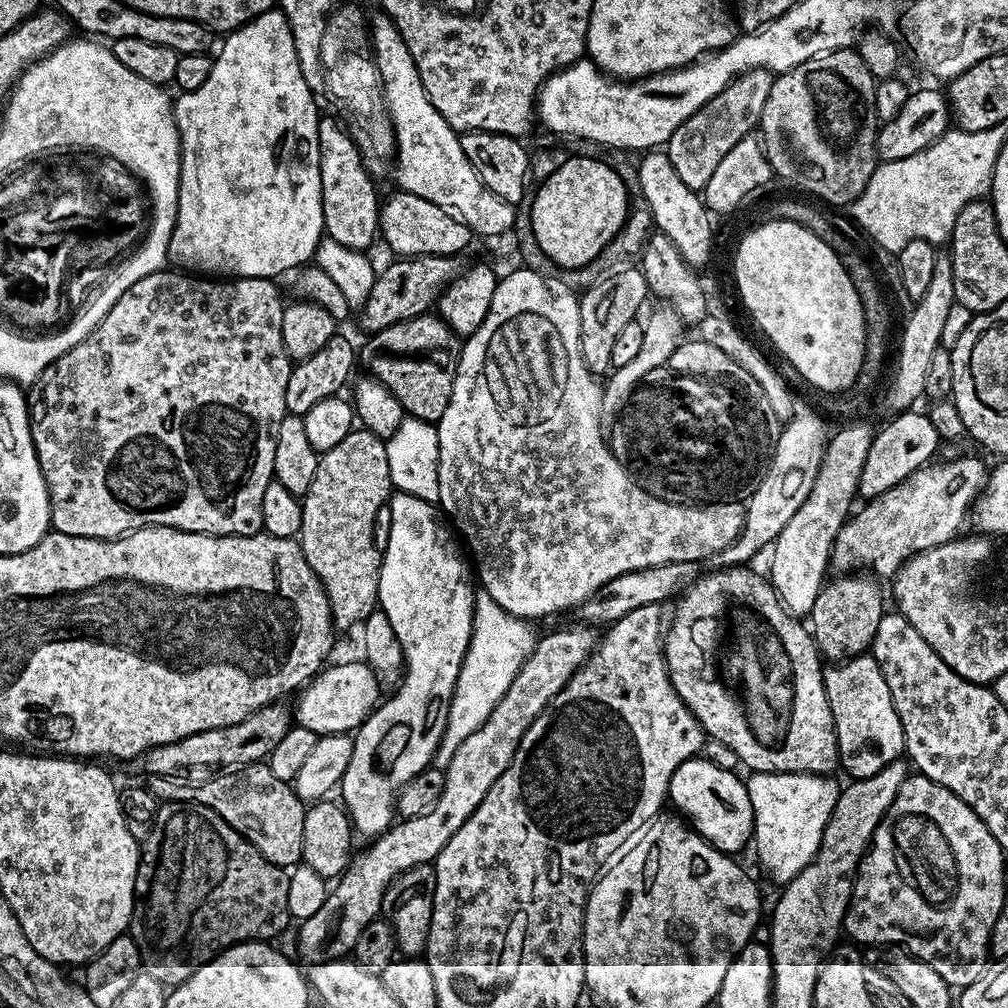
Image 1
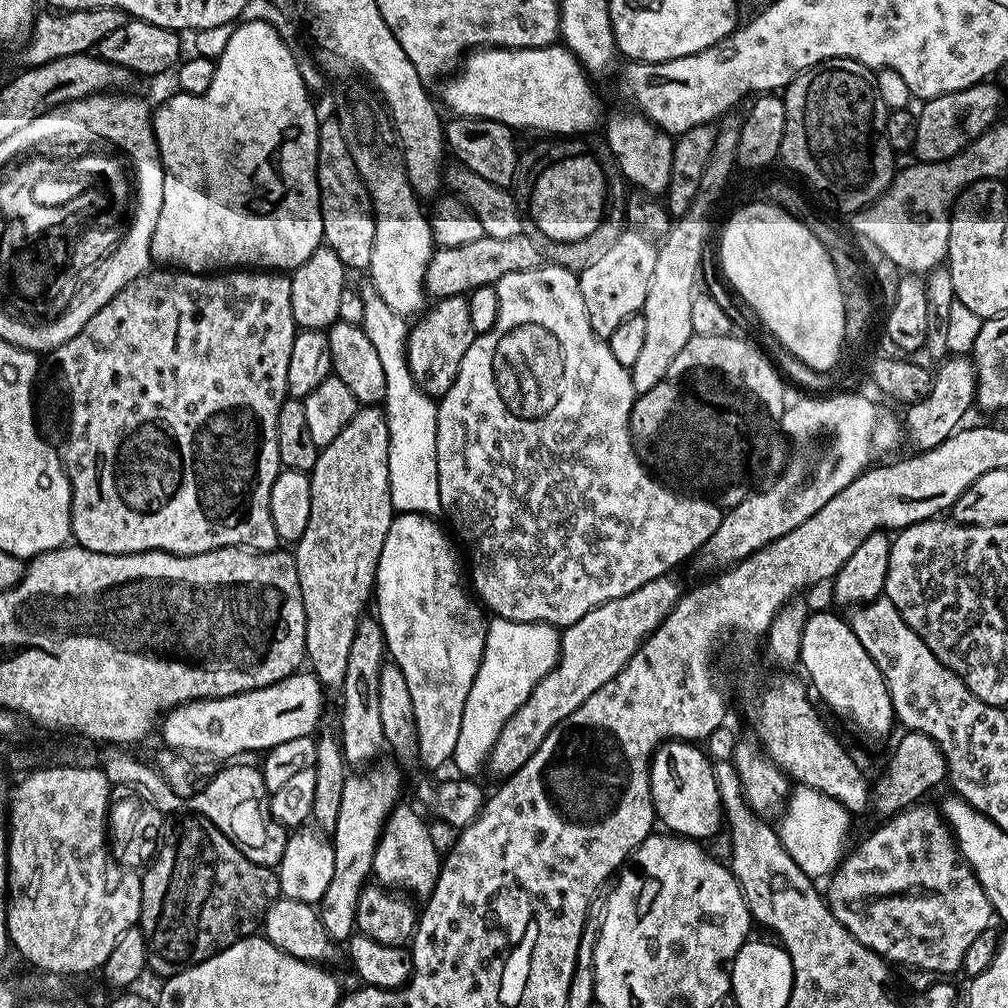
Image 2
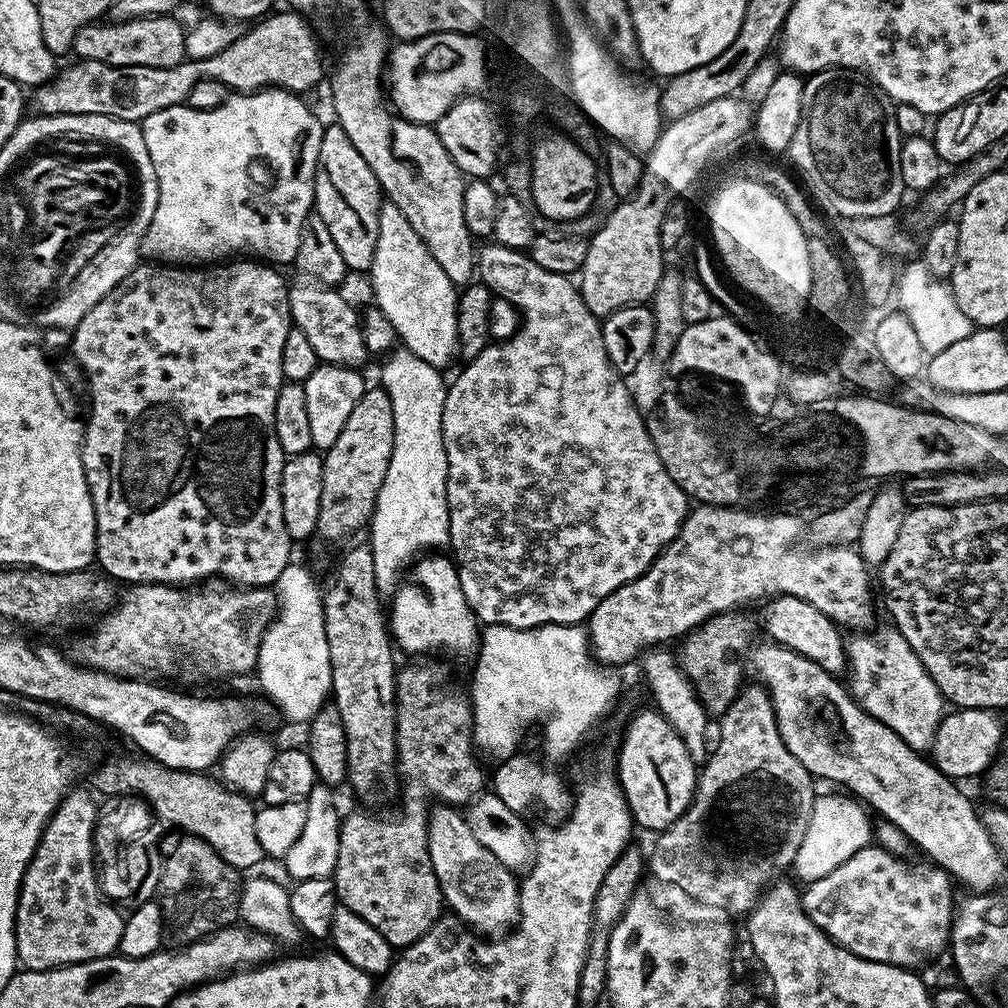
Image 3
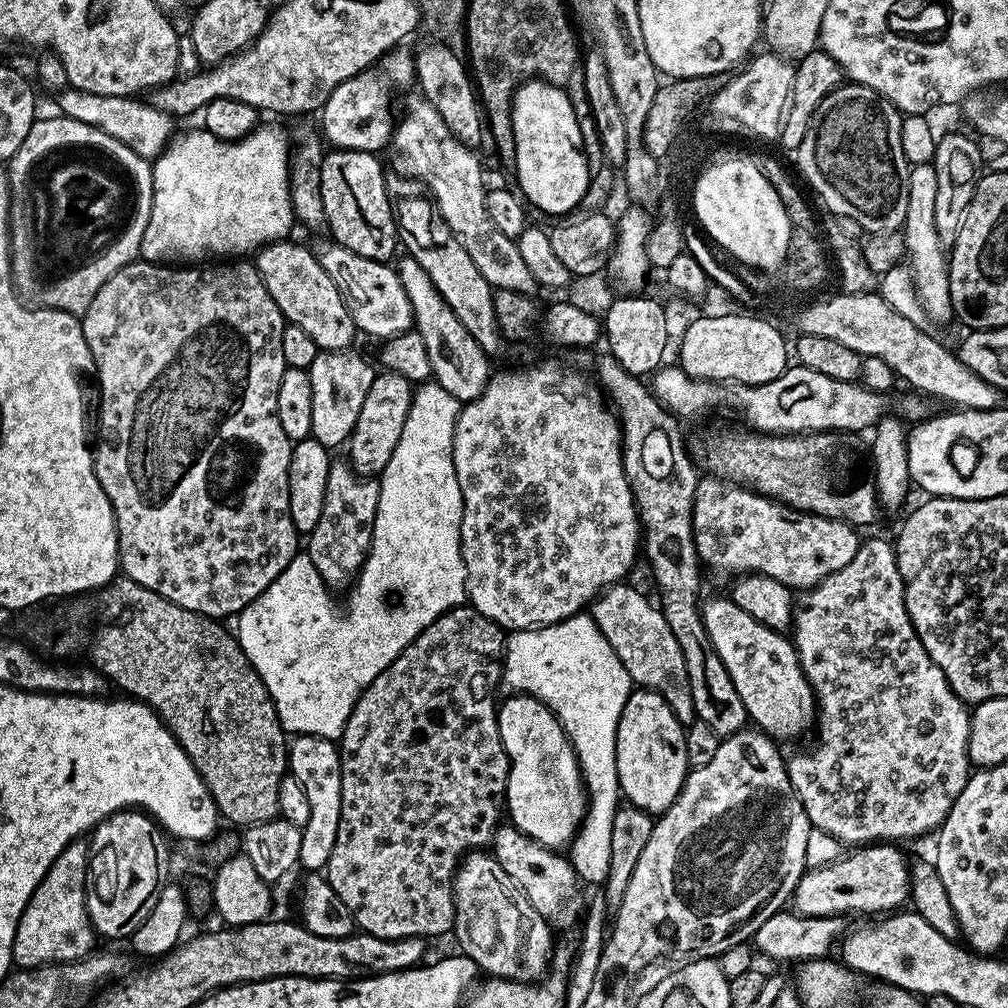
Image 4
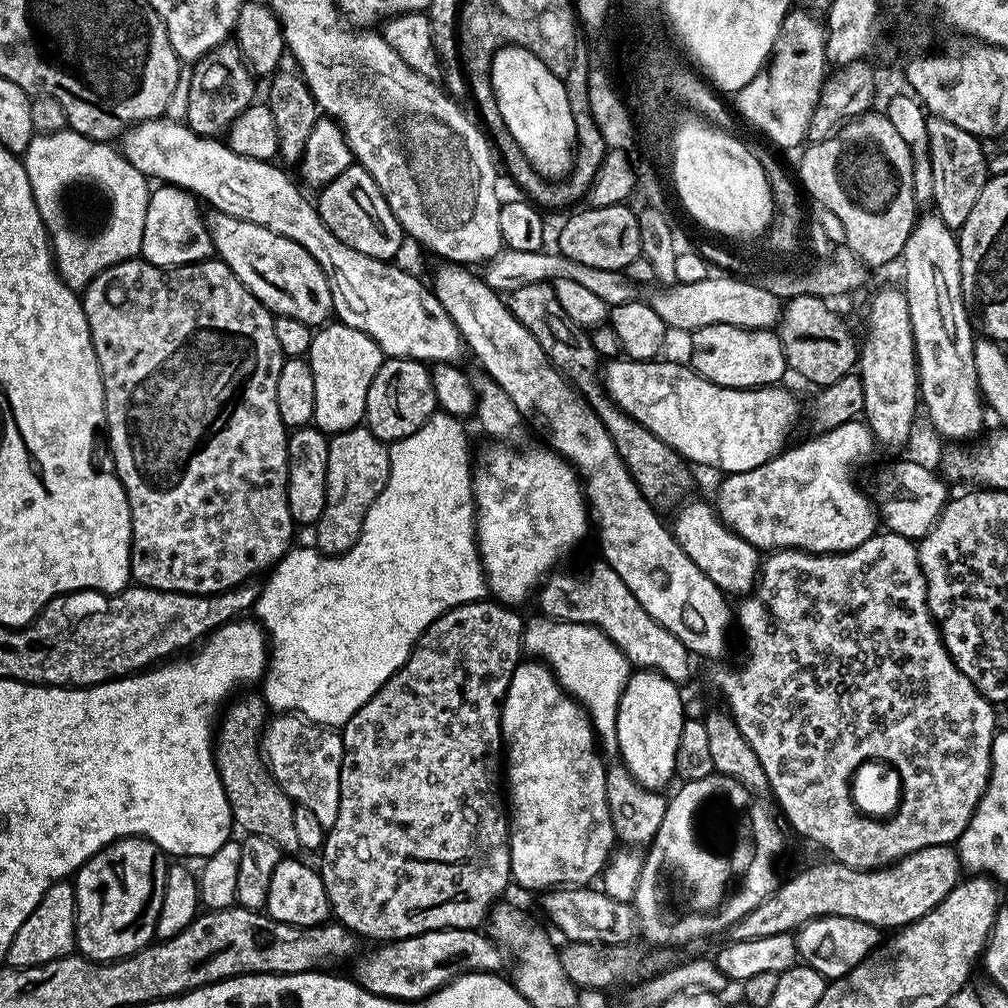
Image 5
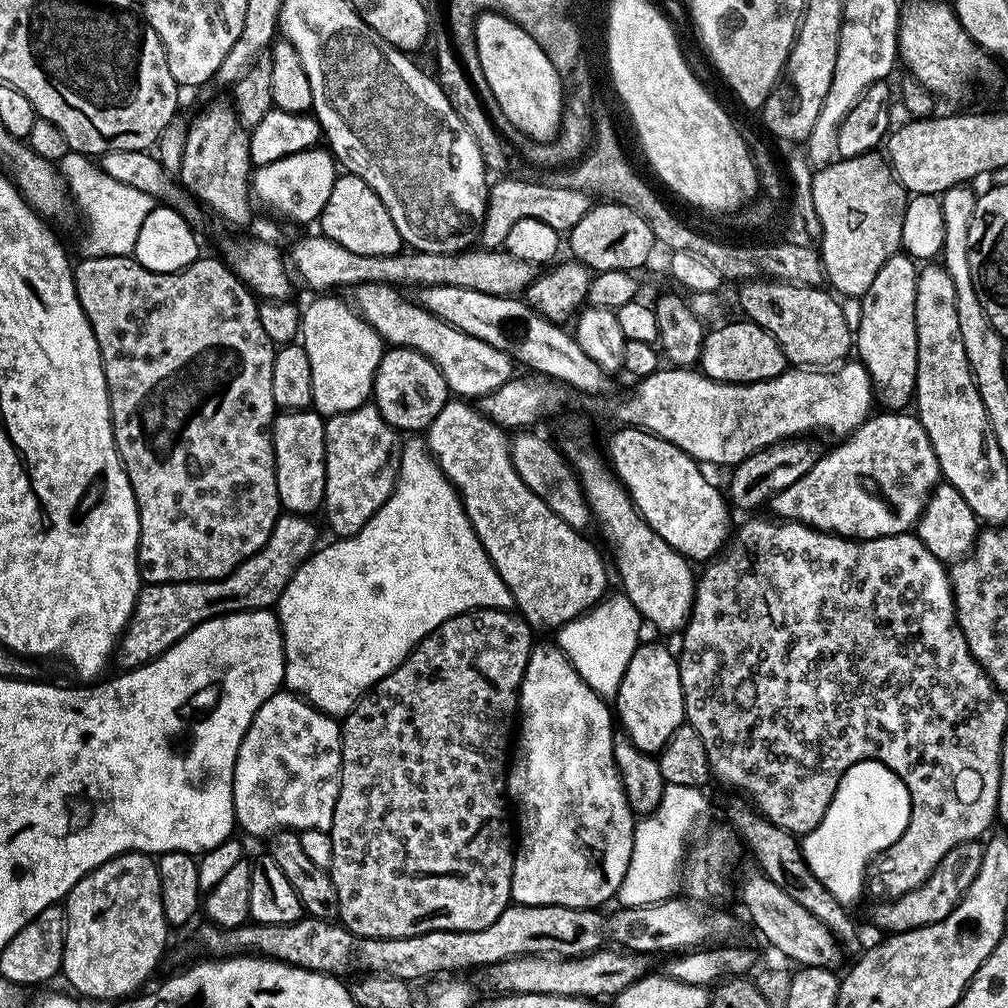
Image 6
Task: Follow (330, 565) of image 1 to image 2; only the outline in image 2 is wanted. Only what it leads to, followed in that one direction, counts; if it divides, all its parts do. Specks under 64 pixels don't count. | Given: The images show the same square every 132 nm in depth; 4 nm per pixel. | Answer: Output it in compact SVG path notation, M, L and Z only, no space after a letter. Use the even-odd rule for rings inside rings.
M357 407L354 418L346 422L342 434L320 449L318 462L314 462L310 473L310 522L306 522L306 534L294 545L294 555L302 606L306 610L306 660L309 665L312 663L312 675L328 690L343 689L356 627L365 615L364 607L367 604L369 607L374 596L378 558L394 515L388 473L389 446L388 417L383 407Z

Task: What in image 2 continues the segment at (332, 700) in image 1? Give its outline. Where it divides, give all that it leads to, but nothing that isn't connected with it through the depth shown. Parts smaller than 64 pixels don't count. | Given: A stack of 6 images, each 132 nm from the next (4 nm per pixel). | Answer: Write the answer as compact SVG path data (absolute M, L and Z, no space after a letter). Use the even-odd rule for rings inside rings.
M297 670L285 680L265 688L179 704L163 717L159 728L169 749L181 754L201 752L204 756L224 760L220 762L228 762L243 757L240 756L243 752L260 754L278 746L278 742L312 736L324 712L324 695L326 692L318 677L311 671Z

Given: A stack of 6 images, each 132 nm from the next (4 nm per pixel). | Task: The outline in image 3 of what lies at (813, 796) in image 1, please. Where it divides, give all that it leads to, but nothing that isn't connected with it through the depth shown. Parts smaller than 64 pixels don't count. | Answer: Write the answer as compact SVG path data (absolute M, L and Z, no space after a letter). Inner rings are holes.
M822 792L812 801L810 822L792 867L805 883L824 878L871 843L874 826L867 809L857 799L845 796Z

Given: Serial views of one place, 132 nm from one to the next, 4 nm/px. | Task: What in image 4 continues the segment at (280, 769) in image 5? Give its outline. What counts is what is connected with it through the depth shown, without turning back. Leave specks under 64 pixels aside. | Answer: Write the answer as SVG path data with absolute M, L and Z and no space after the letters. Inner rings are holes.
M297 735L288 750L288 767L291 776L299 782L302 790L306 790L310 802L310 822L302 830L300 864L308 870L320 870L327 865L330 850L334 850L334 838L338 838L338 822L342 814L339 747L321 736Z

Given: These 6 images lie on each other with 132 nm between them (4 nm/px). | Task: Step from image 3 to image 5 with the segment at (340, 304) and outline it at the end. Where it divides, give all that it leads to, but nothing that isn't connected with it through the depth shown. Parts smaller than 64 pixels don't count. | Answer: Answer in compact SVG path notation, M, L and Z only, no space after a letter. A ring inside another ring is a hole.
M212 214L206 223L215 255L230 266L233 274L247 286L254 298L258 298L258 302L268 307L269 312L298 318L298 322L313 326L329 323L333 311L328 275L302 246L298 246L298 242L290 242L290 238L282 238L282 234L266 230L266 226L229 216Z

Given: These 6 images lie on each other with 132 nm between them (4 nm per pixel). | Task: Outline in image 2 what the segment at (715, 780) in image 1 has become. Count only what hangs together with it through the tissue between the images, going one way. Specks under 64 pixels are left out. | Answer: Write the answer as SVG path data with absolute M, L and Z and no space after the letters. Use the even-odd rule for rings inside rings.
M670 740L652 753L650 794L656 820L664 823L669 833L704 842L722 828L720 795L715 782L713 761L695 743Z

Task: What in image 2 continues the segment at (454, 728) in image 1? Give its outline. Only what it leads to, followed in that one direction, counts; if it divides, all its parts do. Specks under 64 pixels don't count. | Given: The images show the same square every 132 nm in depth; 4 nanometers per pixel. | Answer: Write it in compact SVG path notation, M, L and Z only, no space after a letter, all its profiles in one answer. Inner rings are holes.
M492 618L487 621L488 633L484 643L482 662L478 666L478 674L474 678L474 686L470 686L470 694L466 694L466 710L462 710L462 730L458 730L458 746L454 746L451 763L456 764L457 773L461 777L476 778L479 772L487 765L488 755L502 734L502 726L530 698L530 690L538 686L546 674L556 665L560 657L560 632L555 624L531 624L530 622L514 622Z

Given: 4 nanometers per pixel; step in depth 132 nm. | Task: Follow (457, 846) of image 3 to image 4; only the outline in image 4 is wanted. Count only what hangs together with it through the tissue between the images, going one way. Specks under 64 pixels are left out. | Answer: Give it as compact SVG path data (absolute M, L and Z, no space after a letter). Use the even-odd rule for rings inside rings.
M482 850L467 853L460 862L453 880L455 894L455 922L453 937L461 948L461 953L470 957L477 969L497 979L514 979L524 983L539 981L549 969L554 947L551 925L534 910L525 892L506 873L496 858Z

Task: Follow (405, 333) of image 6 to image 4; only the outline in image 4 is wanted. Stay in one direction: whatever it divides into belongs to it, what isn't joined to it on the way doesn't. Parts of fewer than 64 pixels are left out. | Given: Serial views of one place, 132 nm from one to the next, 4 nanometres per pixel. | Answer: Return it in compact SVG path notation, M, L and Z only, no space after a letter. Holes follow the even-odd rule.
M69 86L59 93L58 100L60 100L59 111L63 115L70 117L71 120L86 122L90 126L110 134L110 138L118 138L118 142L130 146L130 150L134 150L134 154L138 154L143 160L149 162L155 161L156 157L167 148L169 140L174 135L173 117L153 107L150 102L144 101L143 104L140 101L143 99L140 98L90 94ZM335 242L329 245L329 248L319 249L318 259L322 270L326 270L334 286L338 286L357 329L363 335L365 332L368 336L380 336L379 338L409 331L413 327L412 307L410 298L406 298L399 271L391 263L362 258L362 254L354 254L354 250L346 250Z

